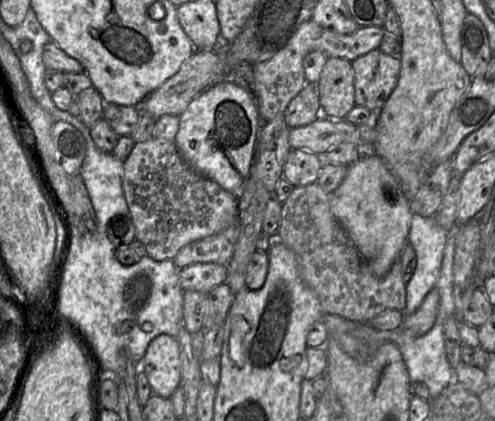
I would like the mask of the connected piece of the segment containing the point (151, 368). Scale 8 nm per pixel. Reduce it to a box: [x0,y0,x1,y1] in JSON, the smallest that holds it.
[141,334,181,398]

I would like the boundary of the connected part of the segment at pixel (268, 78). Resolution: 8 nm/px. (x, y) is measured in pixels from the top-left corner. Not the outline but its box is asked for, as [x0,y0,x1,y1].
[252,20,386,122]

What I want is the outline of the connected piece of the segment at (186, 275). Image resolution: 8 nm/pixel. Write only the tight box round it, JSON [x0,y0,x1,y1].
[179,263,227,294]

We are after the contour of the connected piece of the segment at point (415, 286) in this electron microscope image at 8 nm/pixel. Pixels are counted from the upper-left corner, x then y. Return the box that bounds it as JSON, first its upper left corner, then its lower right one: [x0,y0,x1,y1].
[403,214,454,314]

